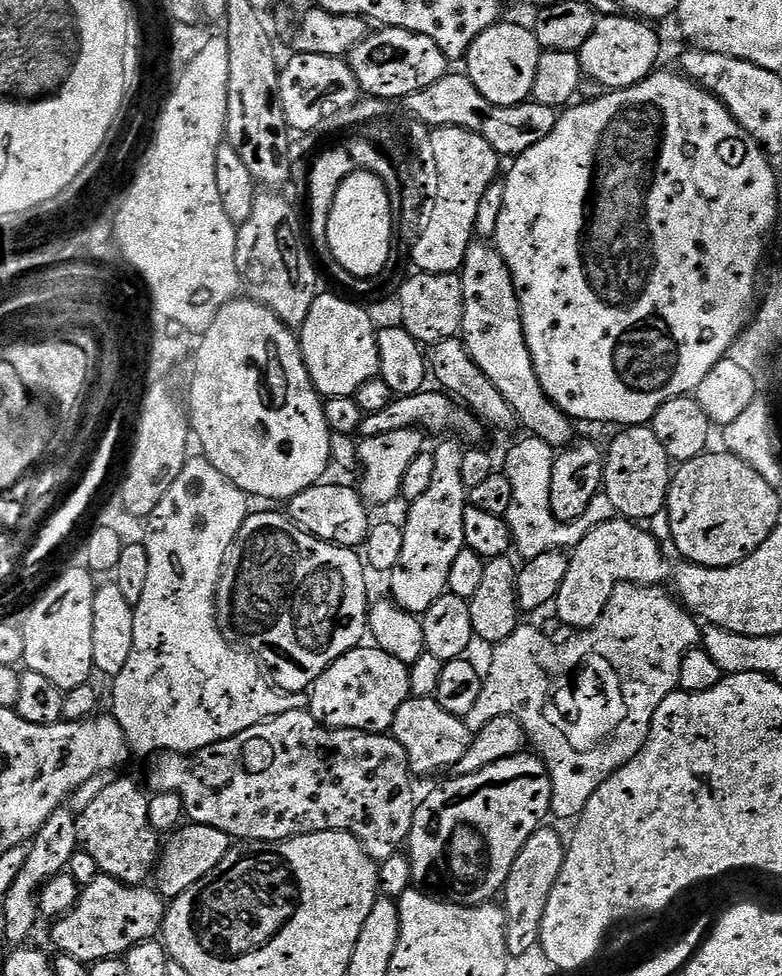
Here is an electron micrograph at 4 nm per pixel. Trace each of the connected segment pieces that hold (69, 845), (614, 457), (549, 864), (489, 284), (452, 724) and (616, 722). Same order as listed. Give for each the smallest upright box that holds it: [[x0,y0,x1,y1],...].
[[2,806,78,946],[602,426,670,518],[504,826,565,954],[458,242,574,445],[390,694,470,773],[474,583,701,822]]

